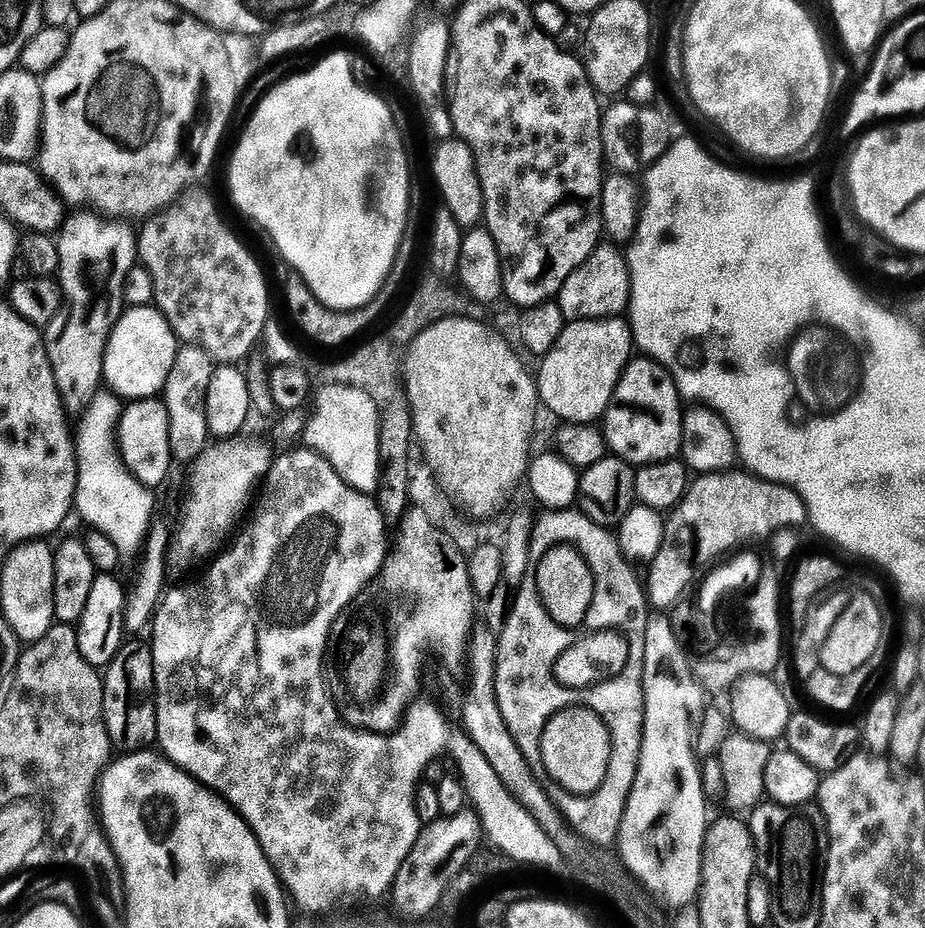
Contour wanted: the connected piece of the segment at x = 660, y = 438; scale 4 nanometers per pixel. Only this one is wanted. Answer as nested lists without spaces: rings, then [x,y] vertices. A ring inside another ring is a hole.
[[[647,358],[633,359],[620,376],[616,394],[602,417],[607,451],[633,466],[657,464],[679,457],[684,443],[682,397],[668,372]]]

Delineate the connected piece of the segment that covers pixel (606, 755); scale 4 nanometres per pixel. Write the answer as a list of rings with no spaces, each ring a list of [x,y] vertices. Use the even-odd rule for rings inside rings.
[[[573,706],[556,713],[543,730],[541,736],[541,760],[543,773],[547,773],[549,778],[554,780],[566,794],[573,797],[586,797],[593,794],[602,784],[611,756],[611,744],[609,734],[602,720],[597,714],[588,708]]]

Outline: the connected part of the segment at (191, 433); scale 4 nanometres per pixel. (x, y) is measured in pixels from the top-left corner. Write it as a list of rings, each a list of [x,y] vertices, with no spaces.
[[[186,344],[177,351],[174,366],[171,367],[170,377],[167,378],[162,393],[169,416],[169,448],[175,463],[185,466],[193,463],[209,445],[205,400],[213,371],[214,363],[203,349]]]

